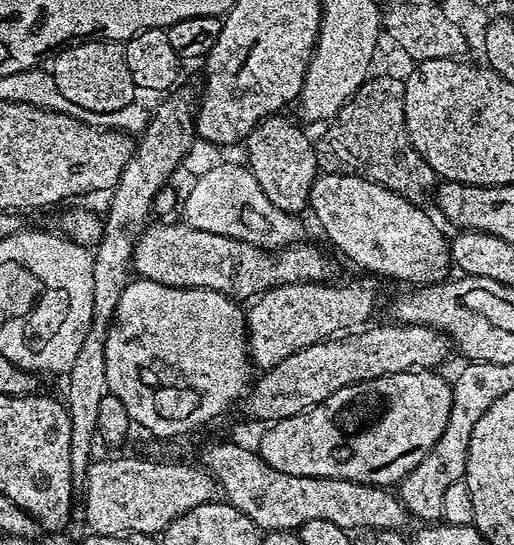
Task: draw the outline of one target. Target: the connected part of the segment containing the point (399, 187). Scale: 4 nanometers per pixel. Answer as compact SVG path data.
M372 76L370 79L363 82L363 86L357 90L355 94L348 99L345 104L341 107L338 117L334 118L326 126L327 129L323 133L323 138L318 138L317 141L317 152L319 154L319 167L324 173L347 173L348 171L359 171L359 177L364 175L371 175L371 181L373 178L381 179L381 183L385 183L385 188L389 191L393 191L397 195L407 198L408 201L413 201L416 203L423 203L423 200L430 198L434 194L437 188L437 178L433 167L429 167L429 163L425 163L423 156L419 154L417 150L413 147L413 143L409 139L407 134L407 128L405 127L405 87L403 86L403 81L400 78L395 77L375 77Z

